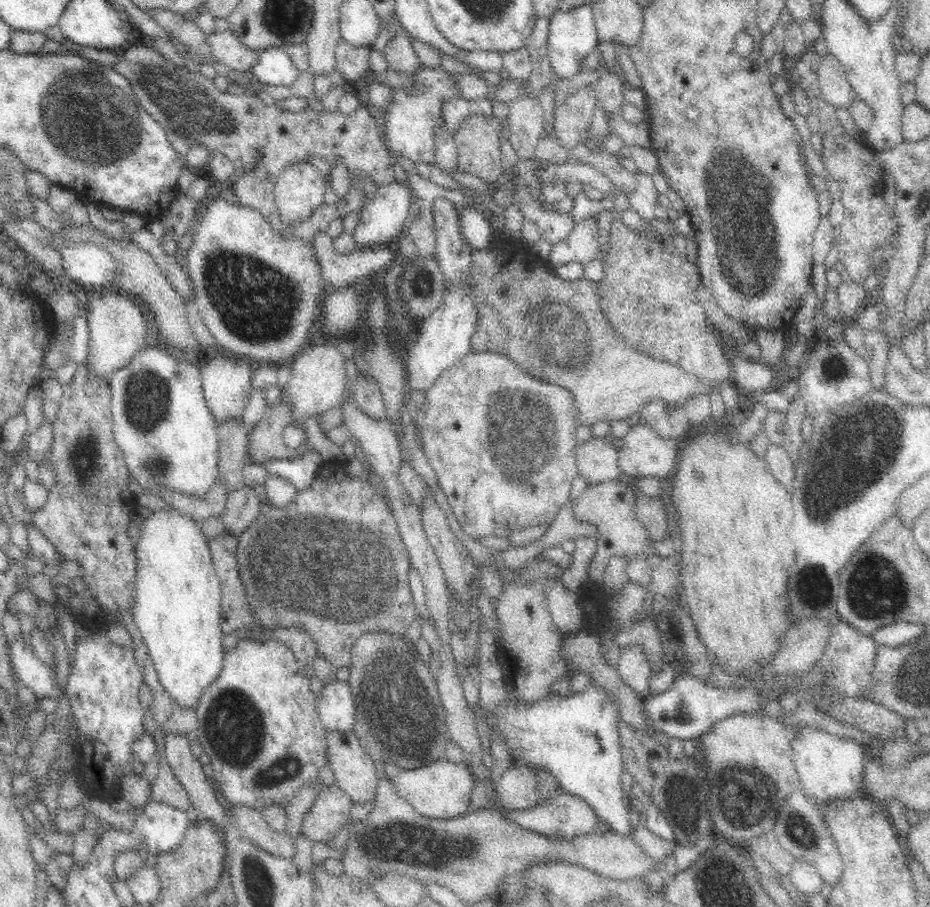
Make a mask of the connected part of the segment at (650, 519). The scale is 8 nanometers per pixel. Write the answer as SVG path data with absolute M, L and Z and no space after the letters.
M634 490L634 508L636 521L648 532L651 540L662 541L668 538L672 530L672 518L664 516L664 506L656 498L648 498Z

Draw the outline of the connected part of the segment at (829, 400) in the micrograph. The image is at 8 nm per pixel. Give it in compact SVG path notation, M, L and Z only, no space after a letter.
M824 342L807 355L805 361L806 366L795 372L796 381L806 401L806 410L813 417L819 412L852 404L872 390L867 364L846 342Z

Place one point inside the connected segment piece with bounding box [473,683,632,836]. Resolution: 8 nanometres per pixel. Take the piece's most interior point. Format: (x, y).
(574, 739)

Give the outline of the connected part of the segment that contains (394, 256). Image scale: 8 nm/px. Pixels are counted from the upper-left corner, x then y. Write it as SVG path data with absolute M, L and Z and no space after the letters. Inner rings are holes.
M318 234L314 240L313 250L315 253L315 261L320 271L321 298L322 302L332 294L345 289L350 285L358 283L358 280L370 278L372 274L381 266L392 264L398 260L398 254L395 246L382 245L366 249L366 252L354 252L350 256L342 256L336 252L333 245L333 240L327 234Z

